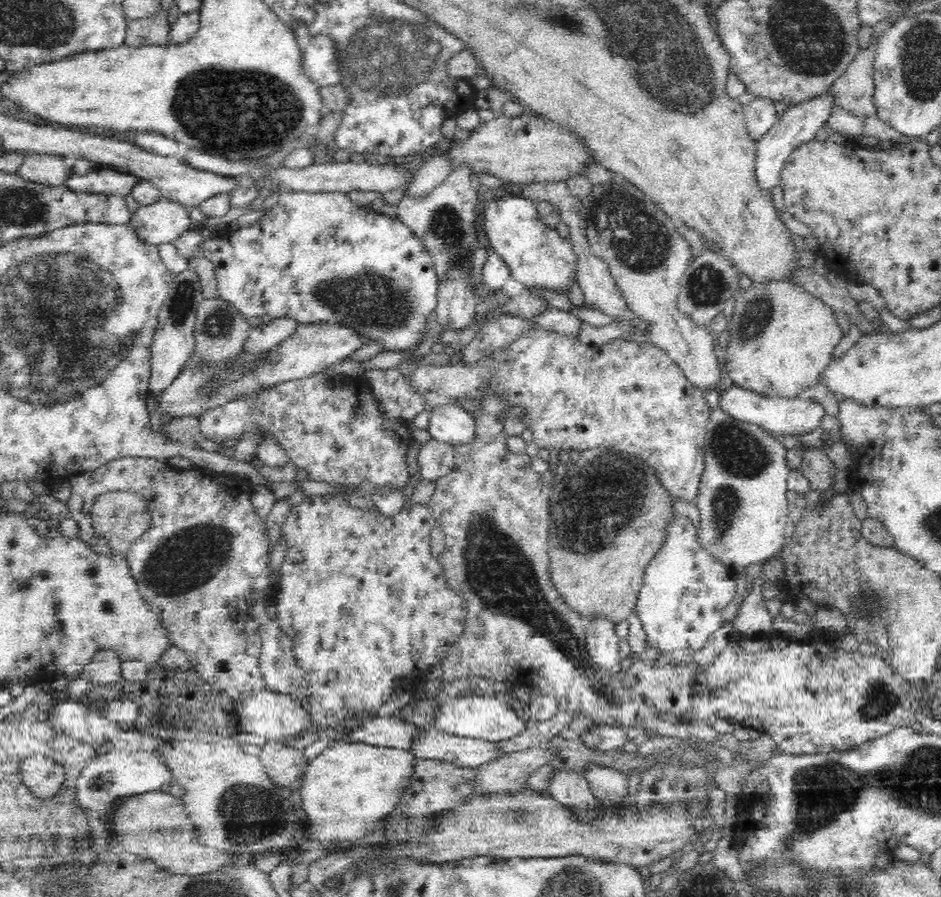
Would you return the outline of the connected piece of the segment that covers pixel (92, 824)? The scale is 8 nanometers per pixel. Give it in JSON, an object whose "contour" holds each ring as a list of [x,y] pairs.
{"contour":[[[110,750],[98,753],[94,760],[90,761],[80,774],[78,781],[78,803],[84,813],[88,815],[88,826],[90,832],[87,842],[92,850],[97,853],[117,852],[122,854],[115,832],[113,832],[113,816],[117,808],[126,799],[134,795],[145,795],[146,793],[160,791],[164,784],[174,782],[173,775],[166,764],[159,760],[154,751],[118,752]]]}

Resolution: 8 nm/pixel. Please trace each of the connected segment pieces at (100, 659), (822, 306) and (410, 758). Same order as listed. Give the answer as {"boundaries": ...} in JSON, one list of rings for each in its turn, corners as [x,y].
{"boundaries":[[[[98,651],[83,668],[85,677],[94,684],[118,686],[124,684],[122,661],[114,651]]],[[[792,280],[759,281],[748,290],[736,294],[735,311],[728,321],[727,346],[719,349],[720,360],[729,372],[734,386],[752,390],[764,396],[794,398],[804,395],[810,386],[820,382],[826,366],[833,360],[833,352],[844,332],[836,322],[836,311],[822,299],[814,297]]],[[[341,741],[334,742],[334,744],[330,744],[329,748],[323,750],[319,756],[316,756],[312,761],[307,762],[306,768],[304,768],[304,774],[300,779],[301,788],[298,790],[296,794],[296,798],[298,799],[300,805],[300,814],[304,814],[306,812],[306,820],[304,820],[304,816],[301,816],[298,819],[296,832],[299,831],[300,837],[296,840],[316,840],[318,844],[326,844],[326,854],[324,856],[320,856],[320,858],[326,858],[328,854],[334,854],[334,852],[344,852],[345,854],[358,854],[358,848],[366,848],[366,846],[375,846],[378,842],[385,843],[387,841],[388,836],[386,836],[386,824],[388,824],[388,816],[390,816],[390,812],[396,806],[398,806],[398,800],[403,796],[404,789],[410,786],[410,782],[412,782],[412,770],[414,770],[414,762],[416,762],[416,758],[411,754],[410,751],[398,750],[394,748],[386,748],[386,747],[376,747],[370,744],[362,743],[361,741]]]]}

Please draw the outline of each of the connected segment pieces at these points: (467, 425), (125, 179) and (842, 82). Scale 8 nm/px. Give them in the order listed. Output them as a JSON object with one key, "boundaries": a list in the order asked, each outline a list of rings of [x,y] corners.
{"boundaries":[[[[460,405],[432,409],[427,430],[432,439],[451,445],[472,443],[477,438],[475,418]]],[[[100,166],[84,176],[72,175],[66,186],[76,192],[104,193],[107,195],[130,195],[142,179],[133,174]]],[[[873,37],[866,49],[859,49],[846,72],[829,89],[834,104],[856,116],[876,115],[873,101],[876,47],[877,40]]]]}

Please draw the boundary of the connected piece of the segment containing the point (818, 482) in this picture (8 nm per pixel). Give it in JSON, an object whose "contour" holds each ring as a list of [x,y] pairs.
{"contour":[[[820,447],[805,450],[798,470],[808,477],[813,490],[824,492],[835,482],[836,468]]]}

